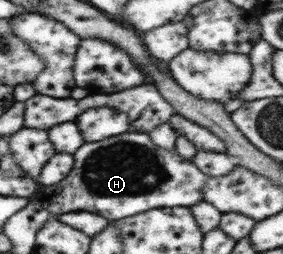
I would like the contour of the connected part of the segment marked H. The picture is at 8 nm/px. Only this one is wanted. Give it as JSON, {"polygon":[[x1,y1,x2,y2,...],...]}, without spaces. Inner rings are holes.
{"polygon":[[147,132,121,133,105,141,85,143,73,157,75,167,67,179,51,187,51,213,89,211,115,221,156,208,190,207,203,201,201,191,211,179,174,149,155,145]]}

